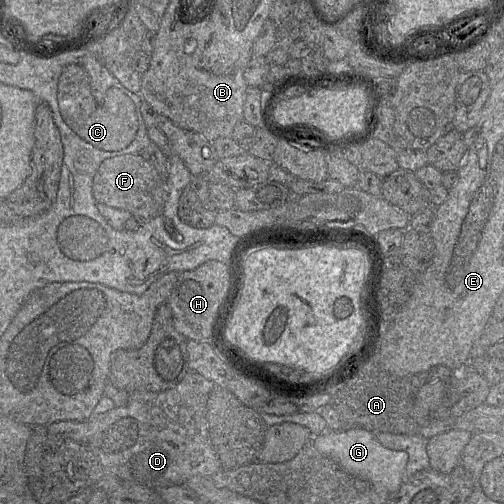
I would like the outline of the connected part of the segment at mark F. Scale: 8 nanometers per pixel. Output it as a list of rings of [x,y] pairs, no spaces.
[[[125,154],[105,159],[93,178],[92,193],[96,202],[128,211],[140,219],[153,219],[161,215],[166,202],[166,179],[162,178],[153,165],[138,154]]]

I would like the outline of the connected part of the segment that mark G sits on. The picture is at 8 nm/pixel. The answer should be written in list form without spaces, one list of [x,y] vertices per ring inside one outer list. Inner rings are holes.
[[[365,428],[328,430],[312,437],[316,450],[333,459],[347,473],[381,485],[390,495],[396,493],[405,481],[408,454],[384,447],[375,434]]]

